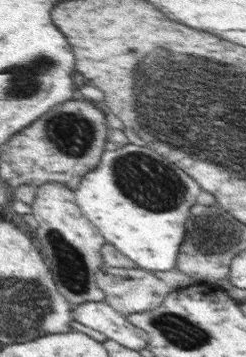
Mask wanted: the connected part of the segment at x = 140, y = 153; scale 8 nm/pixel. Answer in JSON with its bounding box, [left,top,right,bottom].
[74,142,217,272]

